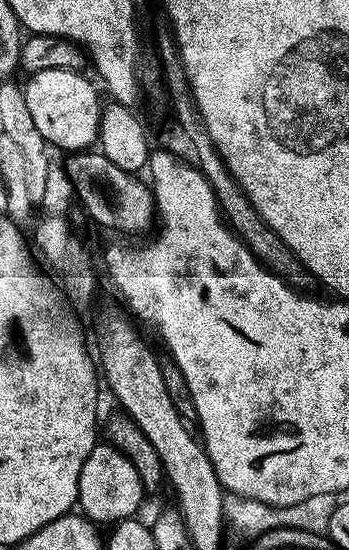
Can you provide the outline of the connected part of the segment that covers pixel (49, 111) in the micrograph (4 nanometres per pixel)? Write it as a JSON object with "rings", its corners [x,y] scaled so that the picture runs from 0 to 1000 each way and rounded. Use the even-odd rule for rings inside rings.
{"rings":[[[192,125],[103,127],[80,140],[89,144],[77,156],[63,158],[83,211],[95,211],[95,225],[106,225],[106,240],[117,240],[126,258],[149,267],[238,276],[275,264],[289,184],[269,153],[238,138]]]}

